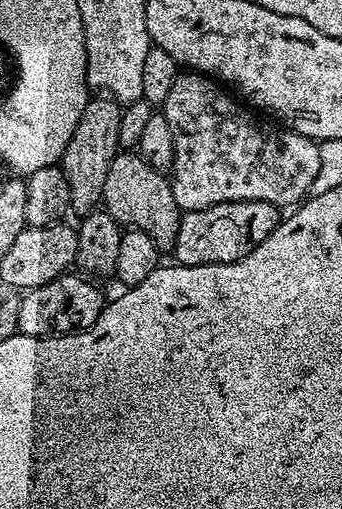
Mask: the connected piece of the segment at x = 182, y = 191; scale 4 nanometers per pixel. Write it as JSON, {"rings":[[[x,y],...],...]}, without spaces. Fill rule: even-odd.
{"rings":[[[188,70],[177,75],[174,86],[170,86],[170,94],[166,94],[162,114],[166,122],[170,122],[170,130],[174,134],[176,177],[173,175],[170,180],[174,202],[178,202],[184,212],[243,200],[270,202],[281,210],[299,205],[311,193],[314,178],[318,178],[320,173],[320,144],[309,136],[298,134],[291,128],[277,126],[253,114],[243,103],[240,105],[238,101],[231,100],[223,91],[227,92],[217,81]]]}

